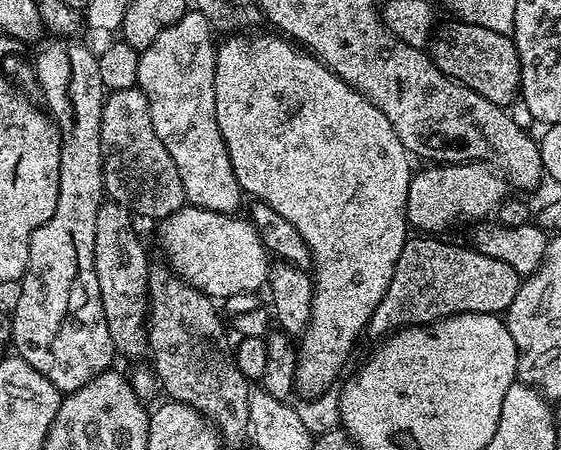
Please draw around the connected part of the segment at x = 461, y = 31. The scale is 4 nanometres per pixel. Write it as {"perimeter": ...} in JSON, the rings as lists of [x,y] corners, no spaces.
{"perimeter":[[[464,21],[454,24],[450,31],[443,32],[438,39],[436,36],[428,44],[427,52],[434,65],[447,78],[473,90],[501,108],[508,108],[509,102],[518,98],[521,85],[521,62],[512,38],[503,33],[495,33],[495,29],[483,29],[483,25]]]}

